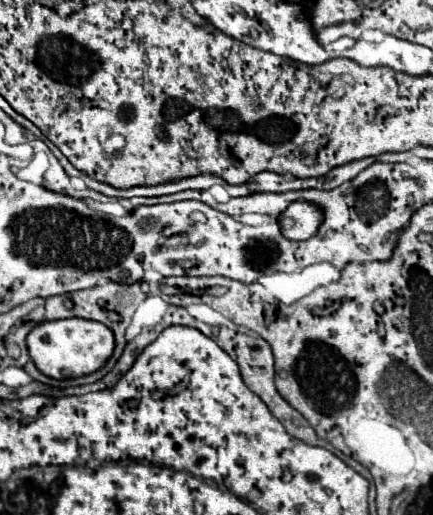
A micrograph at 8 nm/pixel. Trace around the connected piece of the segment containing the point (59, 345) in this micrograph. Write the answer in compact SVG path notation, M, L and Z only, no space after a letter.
M84 318L42 322L28 334L28 352L42 374L54 380L78 378L92 374L106 364L114 352L114 334L108 326Z

